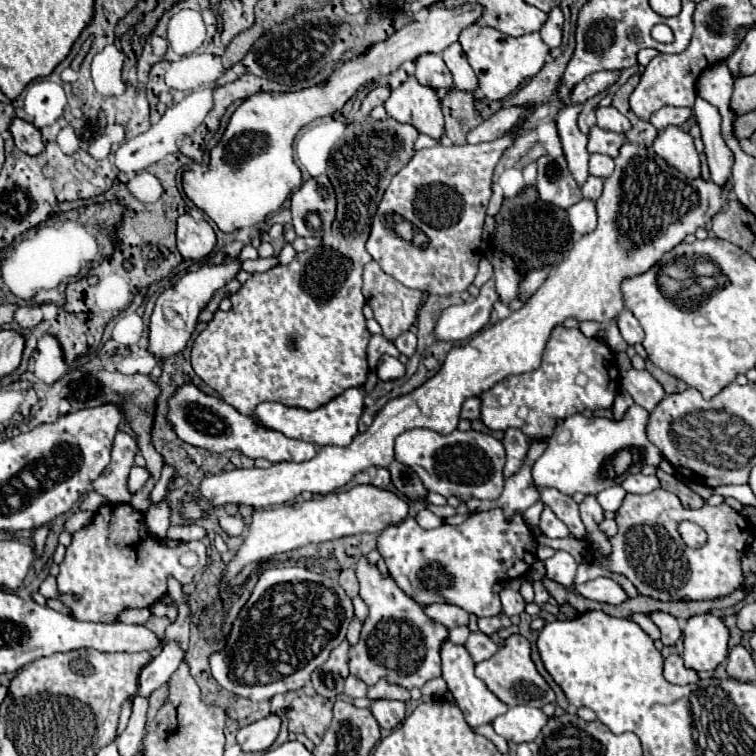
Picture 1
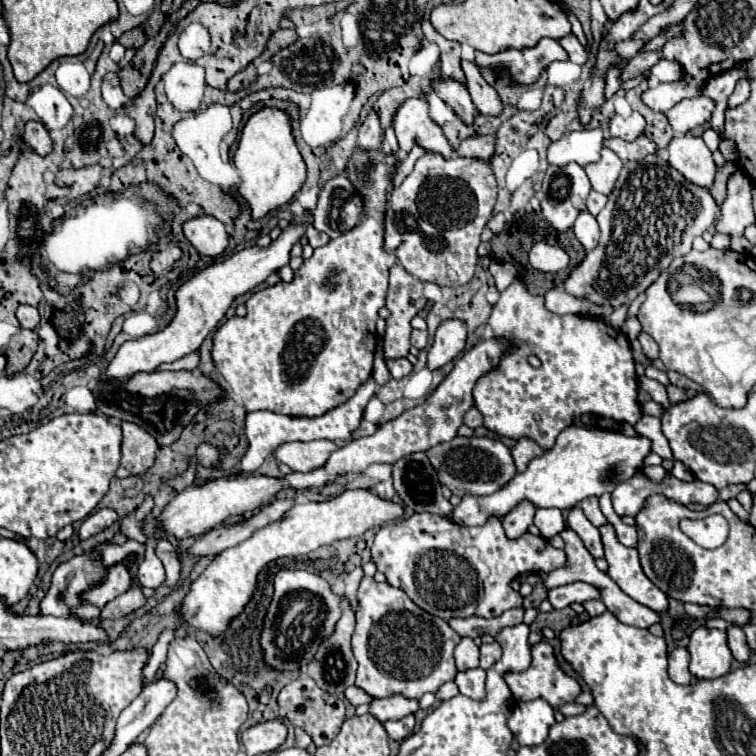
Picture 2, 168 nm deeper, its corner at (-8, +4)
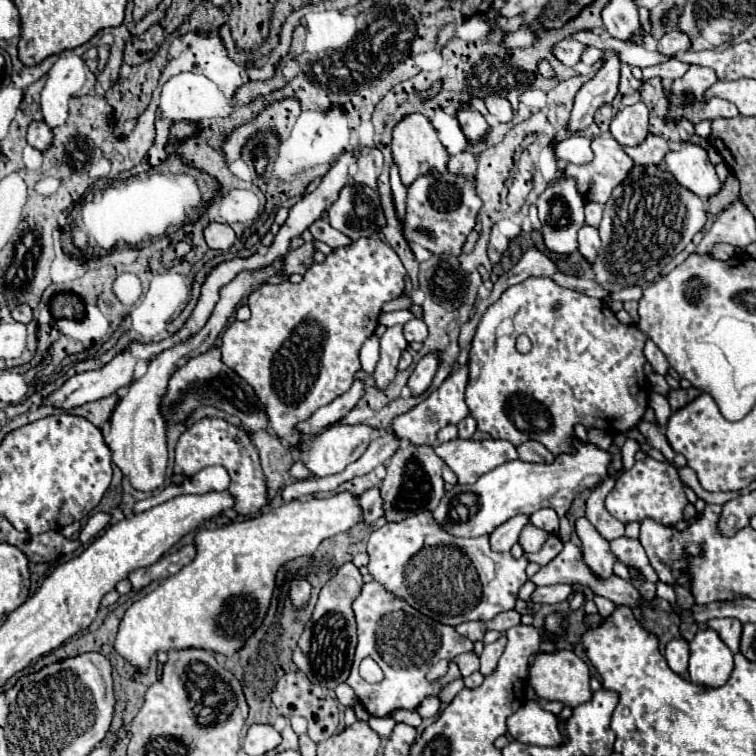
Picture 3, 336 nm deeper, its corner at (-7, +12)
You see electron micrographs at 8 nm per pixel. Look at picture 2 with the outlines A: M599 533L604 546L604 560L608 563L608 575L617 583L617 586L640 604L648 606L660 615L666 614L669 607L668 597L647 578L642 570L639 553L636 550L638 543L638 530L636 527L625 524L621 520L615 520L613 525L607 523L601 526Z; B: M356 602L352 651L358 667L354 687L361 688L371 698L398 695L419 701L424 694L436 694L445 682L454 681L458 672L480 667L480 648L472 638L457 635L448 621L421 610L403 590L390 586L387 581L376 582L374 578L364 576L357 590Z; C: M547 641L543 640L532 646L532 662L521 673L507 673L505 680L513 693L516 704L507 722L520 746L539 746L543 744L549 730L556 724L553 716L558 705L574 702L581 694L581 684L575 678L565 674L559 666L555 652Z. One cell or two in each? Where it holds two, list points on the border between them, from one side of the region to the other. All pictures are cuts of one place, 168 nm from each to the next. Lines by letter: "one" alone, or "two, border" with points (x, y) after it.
A: two, border (613, 525), (616, 538), (624, 545), (636, 548)
B: two, border (462, 637), (453, 650), (454, 665), (458, 671)
C: two, border (516, 701), (541, 697), (554, 709)

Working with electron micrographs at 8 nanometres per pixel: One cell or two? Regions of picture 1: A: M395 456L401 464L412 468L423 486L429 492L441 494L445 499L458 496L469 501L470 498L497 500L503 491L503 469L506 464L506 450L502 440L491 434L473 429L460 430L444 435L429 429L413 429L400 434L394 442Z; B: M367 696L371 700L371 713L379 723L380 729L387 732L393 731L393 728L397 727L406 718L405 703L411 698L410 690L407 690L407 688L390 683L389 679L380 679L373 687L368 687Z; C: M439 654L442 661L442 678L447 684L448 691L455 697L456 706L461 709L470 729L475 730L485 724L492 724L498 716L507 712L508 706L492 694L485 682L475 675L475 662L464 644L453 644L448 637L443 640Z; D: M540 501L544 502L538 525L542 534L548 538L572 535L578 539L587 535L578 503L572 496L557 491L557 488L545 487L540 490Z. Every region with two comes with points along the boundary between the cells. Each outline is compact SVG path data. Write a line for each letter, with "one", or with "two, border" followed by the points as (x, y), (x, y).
A: one
B: two, border (371, 703), (377, 698), (400, 699), (404, 703)
C: one
D: two, border (544, 505), (566, 526), (570, 534)

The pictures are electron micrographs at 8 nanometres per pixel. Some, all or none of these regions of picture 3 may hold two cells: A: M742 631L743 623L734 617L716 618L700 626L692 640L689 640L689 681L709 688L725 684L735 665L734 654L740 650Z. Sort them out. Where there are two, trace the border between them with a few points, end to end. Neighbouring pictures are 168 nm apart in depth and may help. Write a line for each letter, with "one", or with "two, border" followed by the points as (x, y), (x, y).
A: two, border (705, 624), (707, 627), (711, 627), (721, 641), (734, 653)

